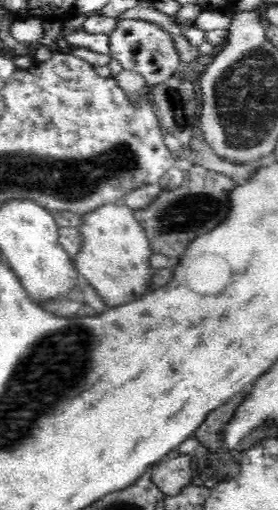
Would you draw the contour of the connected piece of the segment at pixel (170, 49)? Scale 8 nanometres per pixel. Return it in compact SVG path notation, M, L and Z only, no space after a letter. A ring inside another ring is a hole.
M121 19L114 31L108 34L110 55L122 64L123 69L136 71L146 78L149 87L164 84L178 74L183 66L174 40L166 30L140 19Z

